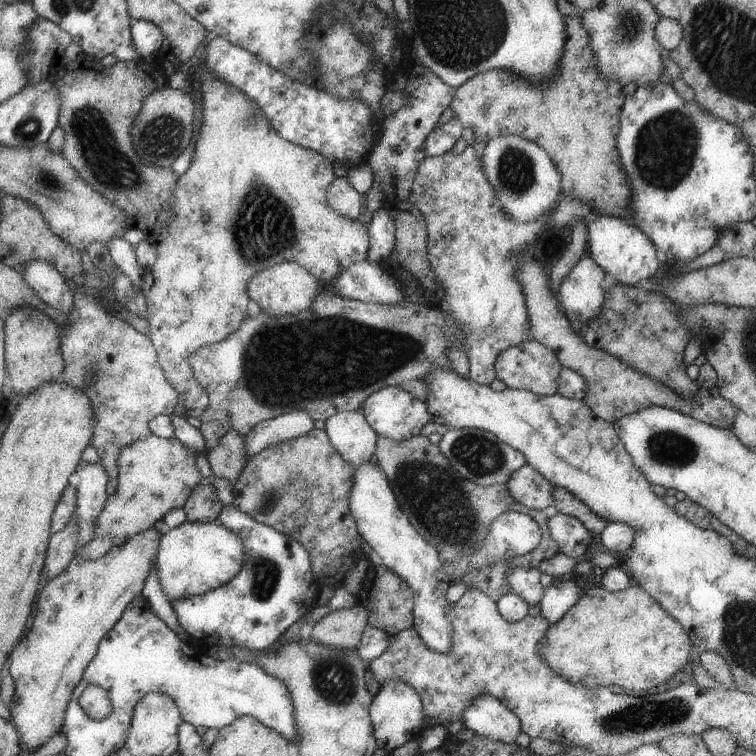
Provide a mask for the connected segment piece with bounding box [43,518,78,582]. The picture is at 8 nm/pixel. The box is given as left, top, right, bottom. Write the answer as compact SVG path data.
M71 519L62 531L52 532L47 546L46 568L43 568L43 578L46 581L59 576L75 556L78 540L78 526Z

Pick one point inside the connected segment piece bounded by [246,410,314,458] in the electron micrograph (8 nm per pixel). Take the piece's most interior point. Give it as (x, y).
(269, 432)

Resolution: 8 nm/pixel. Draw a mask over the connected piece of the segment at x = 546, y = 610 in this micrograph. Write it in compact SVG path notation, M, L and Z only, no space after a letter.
M561 580L559 584L551 584L542 590L543 596L539 600L539 616L543 616L549 625L560 620L575 602L579 600L581 592L577 584L571 580Z

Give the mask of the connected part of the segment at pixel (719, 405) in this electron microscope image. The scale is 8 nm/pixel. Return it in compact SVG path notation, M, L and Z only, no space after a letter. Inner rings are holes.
M525 253L519 258L521 267L517 273L518 284L522 286L522 293L525 294L527 313L530 318L530 337L553 350L557 354L559 365L571 368L583 376L587 382L586 395L583 401L594 410L594 414L613 425L615 420L630 413L637 413L647 406L661 406L661 408L675 409L675 412L682 413L697 421L714 425L719 429L731 431L734 426L735 415L739 408L731 404L729 400L722 398L717 392L715 396L711 392L700 392L697 399L687 400L665 384L652 380L651 376L645 376L629 368L629 364L620 362L615 356L607 354L603 350L592 348L587 345L581 333L574 328L569 318L562 312L561 306L554 290L551 289L550 272L544 267L541 268L535 260L529 260Z

